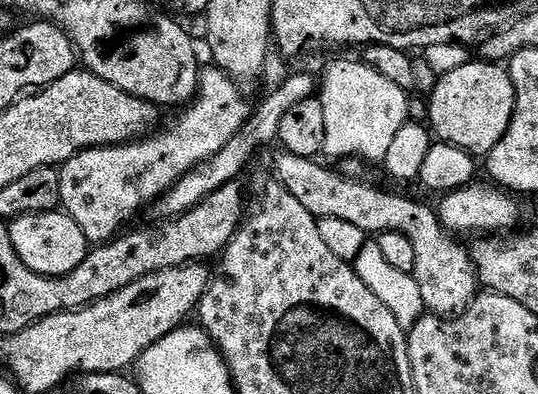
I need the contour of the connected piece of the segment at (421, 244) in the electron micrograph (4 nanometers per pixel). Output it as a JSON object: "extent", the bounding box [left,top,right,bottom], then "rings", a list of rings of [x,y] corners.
{"extent":[280,153,479,317],"rings":[[[292,153],[282,154],[280,182],[318,221],[347,221],[370,236],[379,237],[388,231],[403,233],[415,245],[412,276],[422,289],[422,297],[430,312],[445,317],[459,316],[468,311],[479,294],[479,276],[468,246],[456,243],[454,236],[441,224],[440,214],[417,199],[392,195],[381,187],[372,187],[361,179],[350,179],[337,171],[321,171],[316,158],[304,159]]]}

